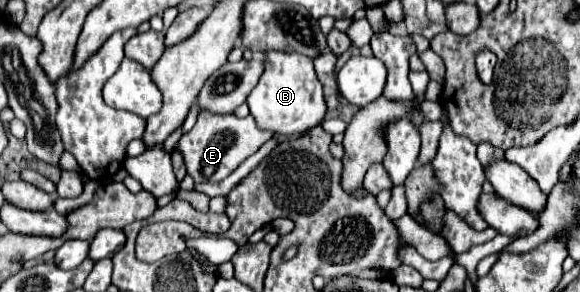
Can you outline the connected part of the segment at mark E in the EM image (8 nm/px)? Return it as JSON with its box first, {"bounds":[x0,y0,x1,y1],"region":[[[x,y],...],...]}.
{"bounds":[178,112,272,182],"region":[[[202,112],[198,114],[194,128],[180,138],[178,148],[184,154],[188,174],[194,178],[194,182],[220,182],[226,176],[230,176],[248,156],[252,156],[272,136],[272,132],[264,132],[256,126],[254,116],[236,118],[234,114]]]}

